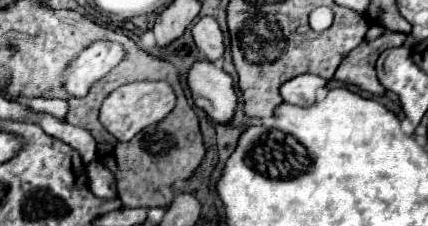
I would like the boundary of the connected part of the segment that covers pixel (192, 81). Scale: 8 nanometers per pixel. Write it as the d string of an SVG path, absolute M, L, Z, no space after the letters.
M197 61L189 71L189 87L197 107L205 109L211 121L229 125L239 99L233 89L233 79L221 69L219 63Z

